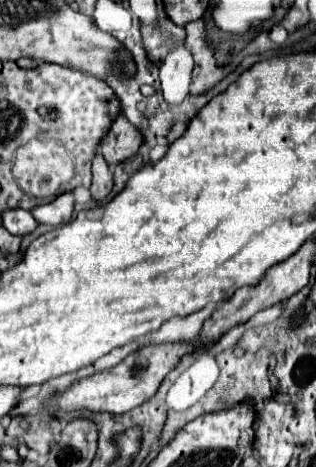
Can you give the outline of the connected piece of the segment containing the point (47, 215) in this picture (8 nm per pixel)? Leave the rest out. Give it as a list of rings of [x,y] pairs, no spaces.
[[[66,191],[58,195],[54,201],[32,209],[32,215],[36,217],[36,221],[44,225],[64,225],[72,219],[72,211],[74,211],[74,195],[72,191]]]

